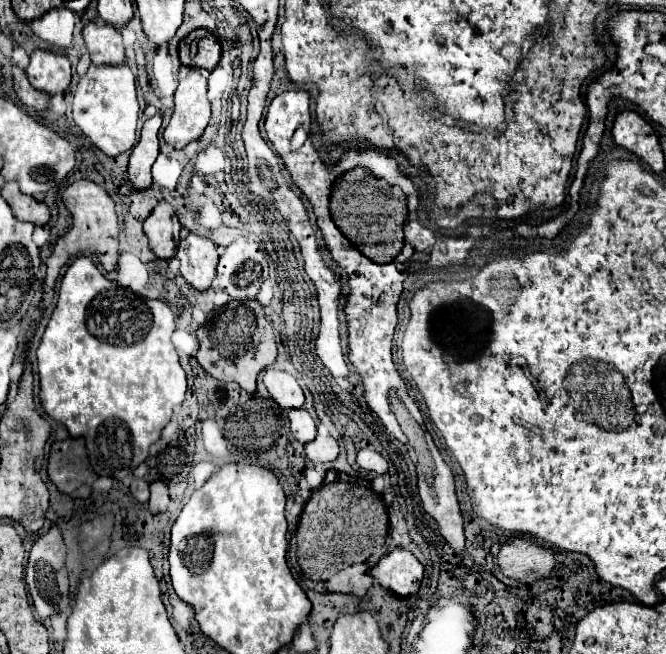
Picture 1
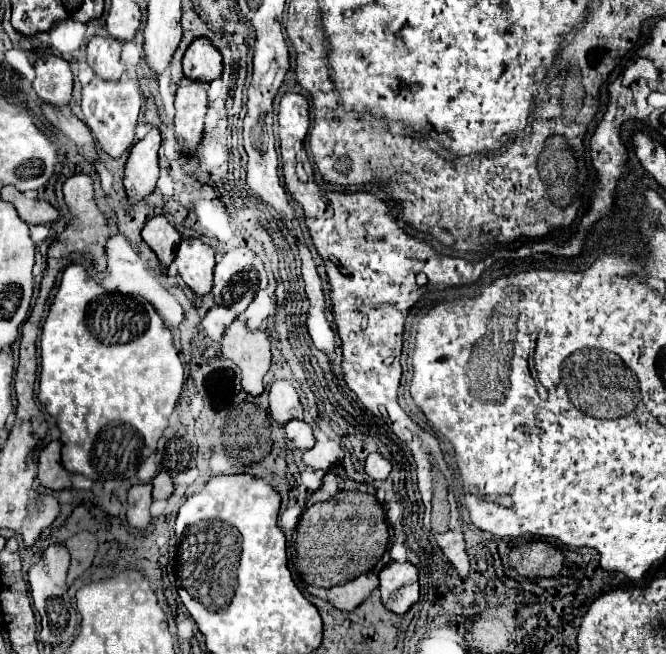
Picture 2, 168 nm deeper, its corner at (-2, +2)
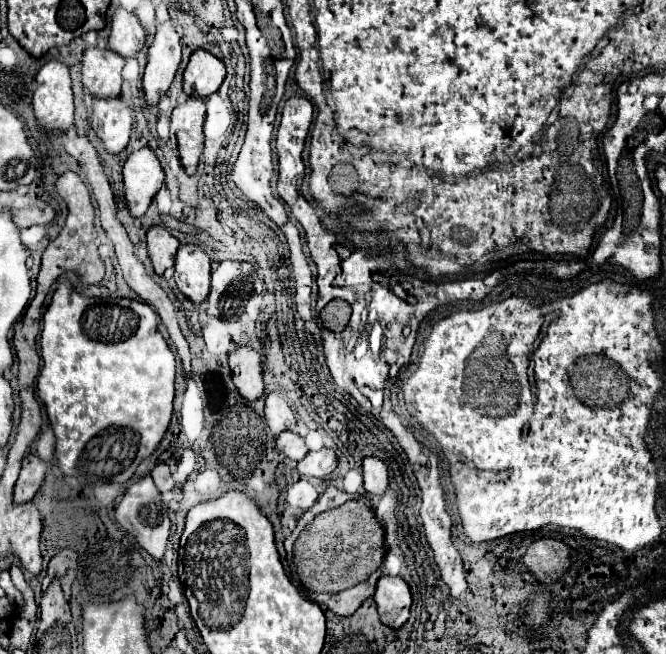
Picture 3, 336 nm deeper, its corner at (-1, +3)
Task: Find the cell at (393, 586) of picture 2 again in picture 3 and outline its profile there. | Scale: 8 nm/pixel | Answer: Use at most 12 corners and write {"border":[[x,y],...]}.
{"border":[[383,575],[375,603],[381,623],[409,619],[411,591],[403,577]]}

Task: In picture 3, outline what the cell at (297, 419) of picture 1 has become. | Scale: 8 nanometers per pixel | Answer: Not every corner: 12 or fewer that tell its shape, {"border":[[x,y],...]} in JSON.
{"border":[[283,431],[277,447],[295,461],[307,455],[303,437],[295,431]]}

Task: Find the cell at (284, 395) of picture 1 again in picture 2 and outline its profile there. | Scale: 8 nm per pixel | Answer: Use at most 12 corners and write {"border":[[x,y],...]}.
{"border":[[288,380],[270,386],[270,416],[278,424],[302,420],[298,390]]}

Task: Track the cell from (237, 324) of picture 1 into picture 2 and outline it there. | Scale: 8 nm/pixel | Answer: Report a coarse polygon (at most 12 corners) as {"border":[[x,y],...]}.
{"border":[[234,320],[222,354],[242,370],[242,388],[264,392],[270,368],[266,334]]}

